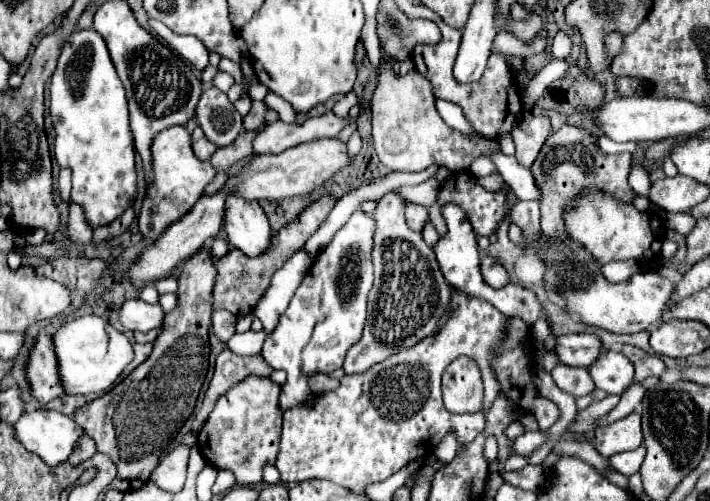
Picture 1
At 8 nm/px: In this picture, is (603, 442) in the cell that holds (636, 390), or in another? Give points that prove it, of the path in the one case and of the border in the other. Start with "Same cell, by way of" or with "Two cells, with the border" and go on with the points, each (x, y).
Two cells, with the border (596, 426), (600, 427), (611, 424), (638, 410)

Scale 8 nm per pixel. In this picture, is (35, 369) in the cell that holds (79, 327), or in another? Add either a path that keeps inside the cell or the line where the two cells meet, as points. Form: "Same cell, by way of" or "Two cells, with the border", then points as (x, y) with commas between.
Two cells, with the border (51, 336), (53, 351), (56, 353), (57, 358), (57, 377), (59, 377), (60, 379), (60, 386), (61, 389), (64, 389), (64, 393)

